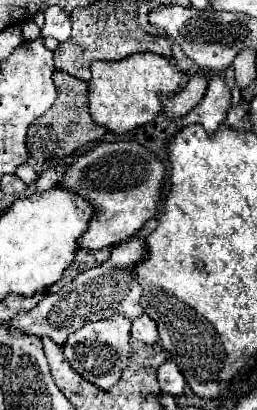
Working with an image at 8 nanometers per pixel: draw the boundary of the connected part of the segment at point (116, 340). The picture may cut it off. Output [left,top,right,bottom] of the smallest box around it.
[62,316,132,390]

